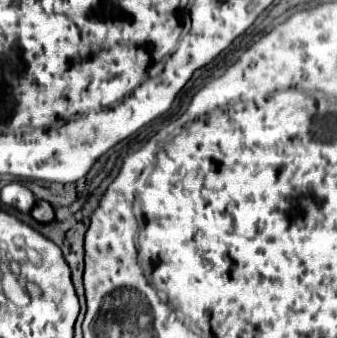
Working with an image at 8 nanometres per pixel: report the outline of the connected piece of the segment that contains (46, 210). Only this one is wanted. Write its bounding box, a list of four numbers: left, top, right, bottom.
[31,201,55,223]

